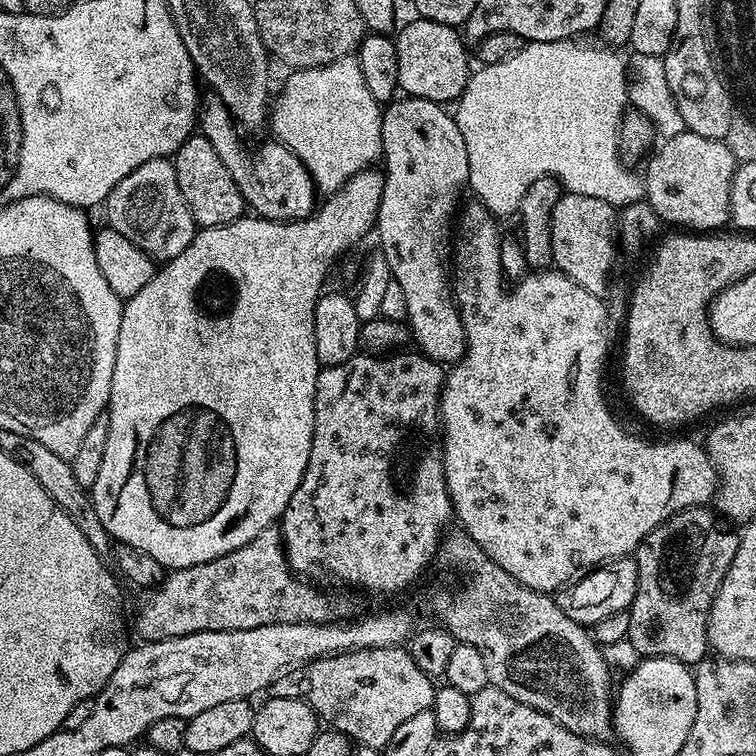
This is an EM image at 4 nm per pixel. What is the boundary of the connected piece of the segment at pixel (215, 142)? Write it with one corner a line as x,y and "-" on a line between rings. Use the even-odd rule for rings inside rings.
208,94
205,100
203,97
198,108
198,132
206,137
214,150
218,150
222,162
226,162
226,170
230,170
244,196
245,205
255,215
263,216
266,220
283,221
305,220
307,216
313,215
318,204
318,189
306,166
285,144
279,142
264,144
251,156
240,141
241,133
236,121
219,96

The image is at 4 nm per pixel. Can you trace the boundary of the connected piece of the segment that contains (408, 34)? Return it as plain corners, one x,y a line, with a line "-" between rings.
412,18
408,25
395,33
397,50
397,82
399,91
417,100
459,101
468,84
468,52
466,41
459,31
442,22

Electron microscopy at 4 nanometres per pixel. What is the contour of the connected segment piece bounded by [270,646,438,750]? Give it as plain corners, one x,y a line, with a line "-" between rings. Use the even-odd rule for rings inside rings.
407,647
395,648
356,648
353,652
339,652
337,656
324,656
321,660
311,660
303,667
297,666
273,682
270,692
278,698
300,698
315,710
317,717
325,725
365,748
383,749
390,742
394,730
407,722
413,714
432,708
435,702
437,685
433,677
418,670
418,662
408,653

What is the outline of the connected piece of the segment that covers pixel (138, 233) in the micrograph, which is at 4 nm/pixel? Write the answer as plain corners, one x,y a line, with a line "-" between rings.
168,158
142,162
142,166
130,170
130,174
126,174
126,178
110,190
107,208
107,227
121,232
156,262
178,258
178,254
190,246
198,231
198,225
190,214
190,206
186,206
186,198
182,198
182,190
178,190
176,165

